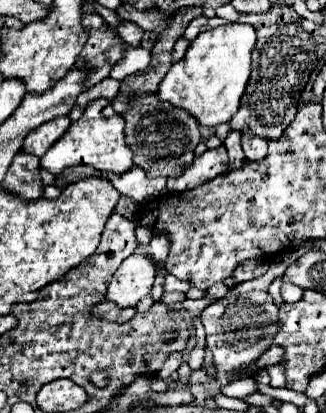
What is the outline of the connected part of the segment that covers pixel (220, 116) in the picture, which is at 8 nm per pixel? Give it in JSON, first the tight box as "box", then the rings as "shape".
{"box":[159,21,255,127],"shape":[[[237,21],[199,33],[191,41],[185,57],[173,63],[165,79],[159,83],[159,99],[187,109],[201,125],[207,127],[229,121],[241,105],[241,97],[251,75],[251,53],[255,43],[255,29]]]}

